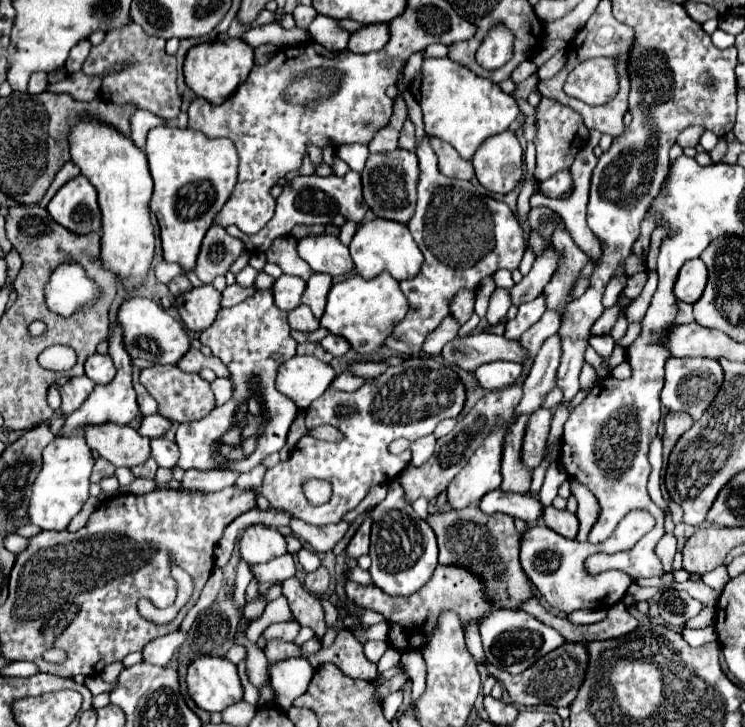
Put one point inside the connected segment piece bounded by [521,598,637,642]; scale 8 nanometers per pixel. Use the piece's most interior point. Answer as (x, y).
(618, 622)

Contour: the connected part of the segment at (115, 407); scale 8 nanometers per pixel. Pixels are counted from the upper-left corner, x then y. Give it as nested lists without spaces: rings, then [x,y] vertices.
[[[117,320],[111,324],[111,334],[109,334],[109,356],[115,362],[117,374],[113,382],[95,386],[93,394],[83,402],[79,410],[75,410],[71,416],[65,420],[65,432],[71,432],[75,428],[83,428],[87,424],[105,424],[105,422],[117,422],[117,424],[129,424],[137,412],[137,398],[135,398],[135,388],[133,388],[133,366],[131,366],[131,356],[125,350],[125,344],[121,342],[121,326],[117,326]]]

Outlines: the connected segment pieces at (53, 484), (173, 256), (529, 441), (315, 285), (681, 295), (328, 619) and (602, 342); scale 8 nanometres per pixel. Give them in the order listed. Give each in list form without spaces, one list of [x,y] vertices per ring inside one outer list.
[[[83,436],[55,438],[43,450],[43,466],[33,482],[33,494],[27,506],[27,520],[41,530],[65,530],[89,498],[89,476],[93,464],[95,462],[91,450]]]
[[[165,124],[165,126],[157,126],[157,128],[149,130],[145,154],[147,154],[151,178],[155,182],[155,190],[153,190],[149,208],[159,220],[163,258],[165,258],[165,262],[181,264],[183,272],[191,272],[195,266],[199,246],[201,246],[205,232],[209,230],[209,226],[213,224],[213,218],[225,206],[225,202],[229,200],[229,194],[233,192],[233,186],[237,184],[237,166],[239,166],[237,148],[227,138],[209,140],[197,130],[189,130],[189,128],[181,130],[177,126]]]
[[[539,408],[529,418],[529,424],[525,430],[525,440],[523,440],[523,462],[531,470],[537,468],[545,456],[545,442],[549,436],[551,420],[553,420],[553,412],[547,408]]]
[[[311,274],[311,278],[307,280],[307,288],[303,292],[303,304],[307,304],[313,310],[315,318],[323,316],[325,310],[325,302],[327,302],[327,294],[331,288],[331,276],[329,274]]]
[[[695,258],[685,262],[685,266],[679,270],[673,292],[679,300],[693,304],[701,298],[705,284],[707,284],[707,268],[699,258]]]
[[[323,600],[323,610],[325,610],[325,622],[327,628],[333,627],[337,623],[337,618],[339,618],[339,610],[329,602],[329,600]]]
[[[607,334],[605,336],[592,335],[589,338],[589,344],[603,359],[605,359],[605,368],[611,369],[609,365],[609,358],[614,350],[615,344],[611,334]]]

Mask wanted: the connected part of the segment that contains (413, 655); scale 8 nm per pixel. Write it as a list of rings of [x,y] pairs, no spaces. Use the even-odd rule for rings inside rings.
[[[409,650],[401,656],[401,666],[413,684],[413,700],[417,700],[425,690],[425,660],[419,652]]]

